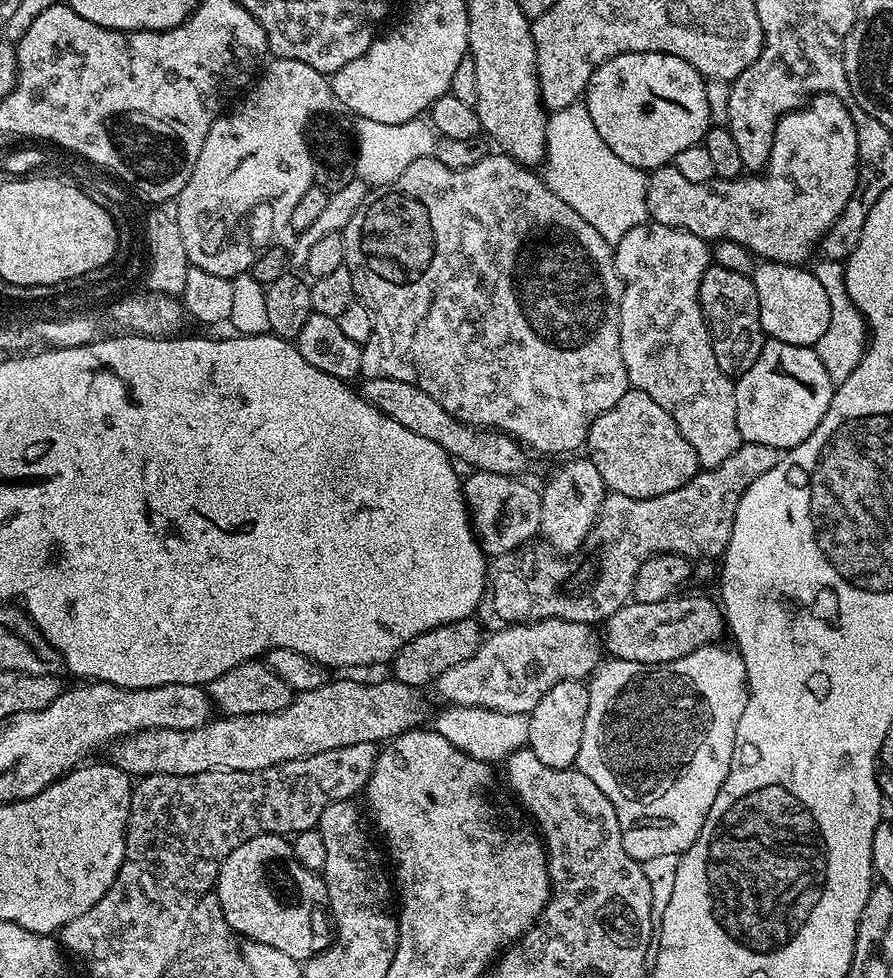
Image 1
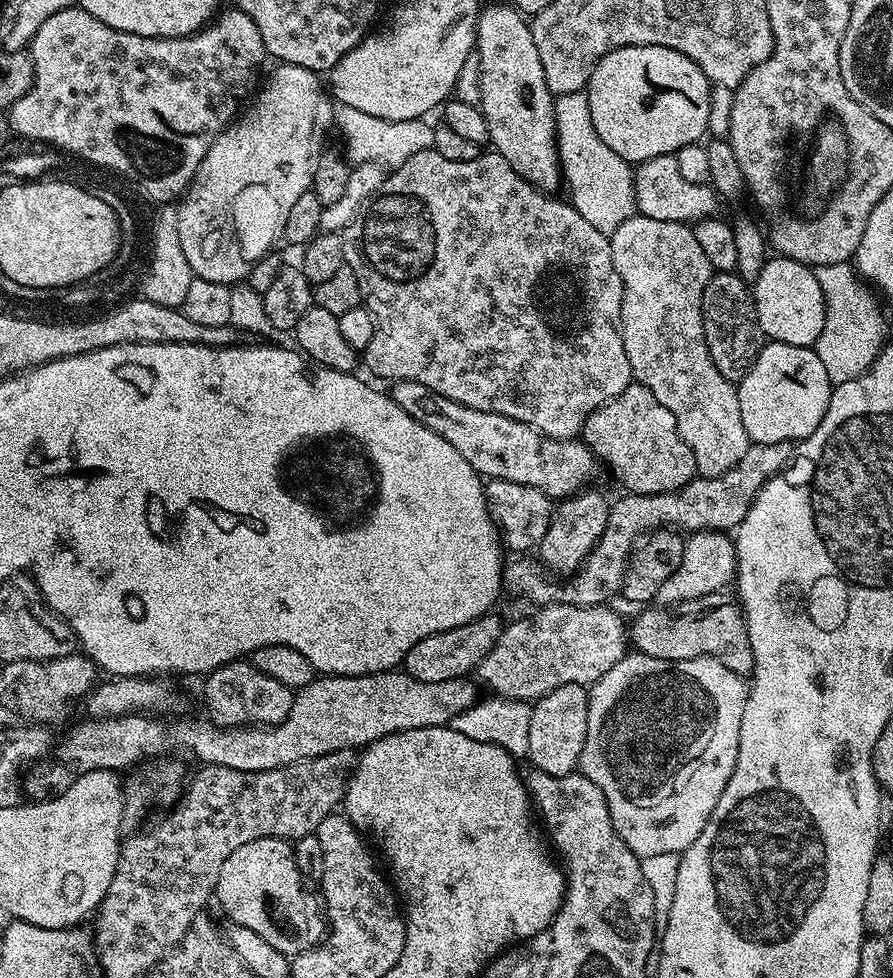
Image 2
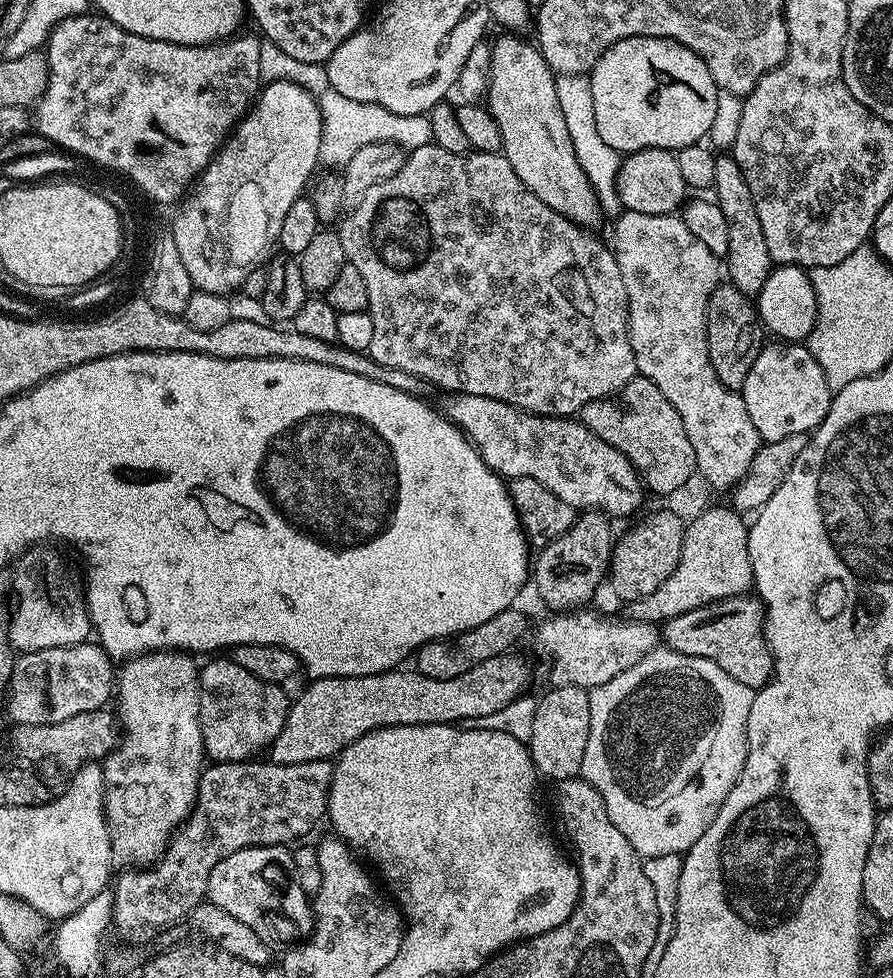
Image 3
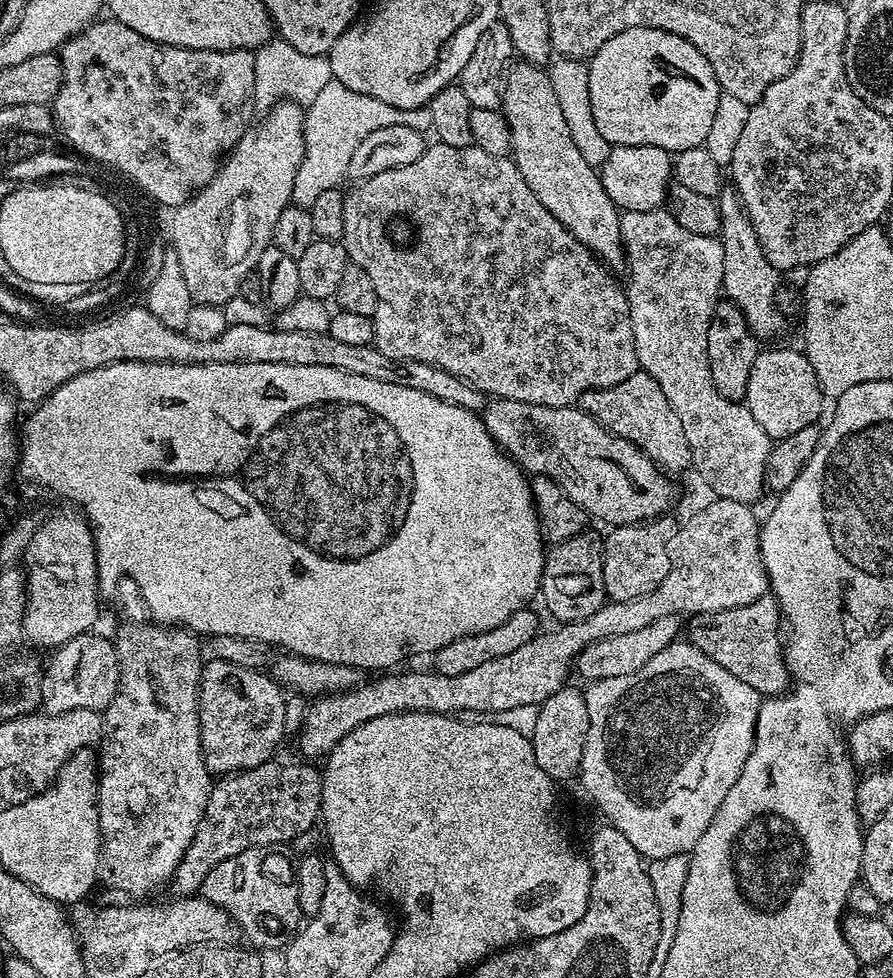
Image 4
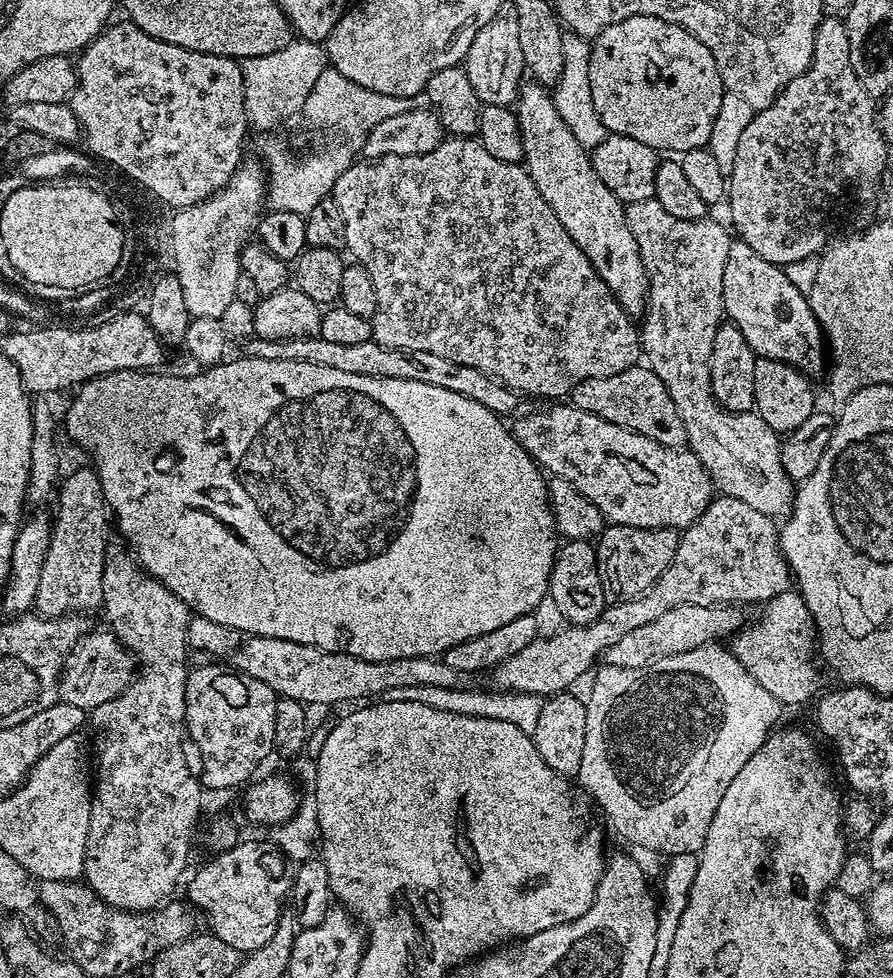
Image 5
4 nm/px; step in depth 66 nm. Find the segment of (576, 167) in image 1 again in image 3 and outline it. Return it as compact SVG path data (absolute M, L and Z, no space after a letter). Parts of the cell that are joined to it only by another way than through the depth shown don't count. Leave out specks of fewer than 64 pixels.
M566 74L557 76L556 89L558 90L558 102L562 106L562 118L566 118L566 130L570 130L570 142L574 144L578 166L582 166L601 209L605 213L612 211L615 213L621 207L616 179L620 173L622 156L610 146L606 146L606 142L602 142L602 134L598 134L598 121L594 118L592 81L587 75Z

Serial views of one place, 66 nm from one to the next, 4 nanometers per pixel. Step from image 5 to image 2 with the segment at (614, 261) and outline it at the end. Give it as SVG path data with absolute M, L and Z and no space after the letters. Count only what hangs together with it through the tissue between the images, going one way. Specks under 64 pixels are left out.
M511 3L481 7L476 23L474 54L480 60L482 98L480 113L486 118L491 147L526 182L549 194L562 188L560 151L556 148L556 106L546 86L542 58L534 47L529 21Z

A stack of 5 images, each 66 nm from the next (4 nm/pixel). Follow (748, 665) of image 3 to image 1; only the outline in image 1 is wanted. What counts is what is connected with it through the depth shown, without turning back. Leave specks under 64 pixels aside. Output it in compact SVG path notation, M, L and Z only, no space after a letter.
M677 594L672 599L662 602L642 602L641 604L629 602L623 604L609 620L603 621L603 651L613 660L642 662L643 664L665 664L666 662L674 662L702 646L717 643L721 639L719 636L725 635L726 632L726 621L721 605L715 599L712 599L713 601L707 600L704 596L684 595Z

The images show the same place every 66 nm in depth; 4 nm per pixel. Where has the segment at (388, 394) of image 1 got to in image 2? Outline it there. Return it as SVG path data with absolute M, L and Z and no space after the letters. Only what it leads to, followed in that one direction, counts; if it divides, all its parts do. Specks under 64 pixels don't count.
M395 381L391 385L390 395L402 410L406 410L406 414L410 414L410 418L446 438L446 442L450 442L450 446L454 446L482 478L529 484L545 492L549 498L567 498L591 485L588 483L598 469L596 456L583 439L552 440L514 418L474 410L450 398L442 398L442 394L418 382Z

